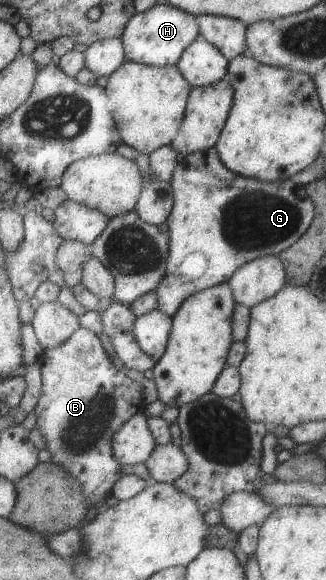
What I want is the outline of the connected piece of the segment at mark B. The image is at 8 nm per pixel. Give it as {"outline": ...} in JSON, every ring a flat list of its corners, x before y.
{"outline":[[79,328,65,344,47,350,41,356,42,393,35,408,37,428,46,440,46,449,51,455,51,463,63,466,81,484,83,494,90,507,97,505,103,497,111,495,115,484,124,475,123,464,119,464,113,453,115,434,145,407,143,386,127,376,125,370,118,370,107,356,101,338,87,328]]}

